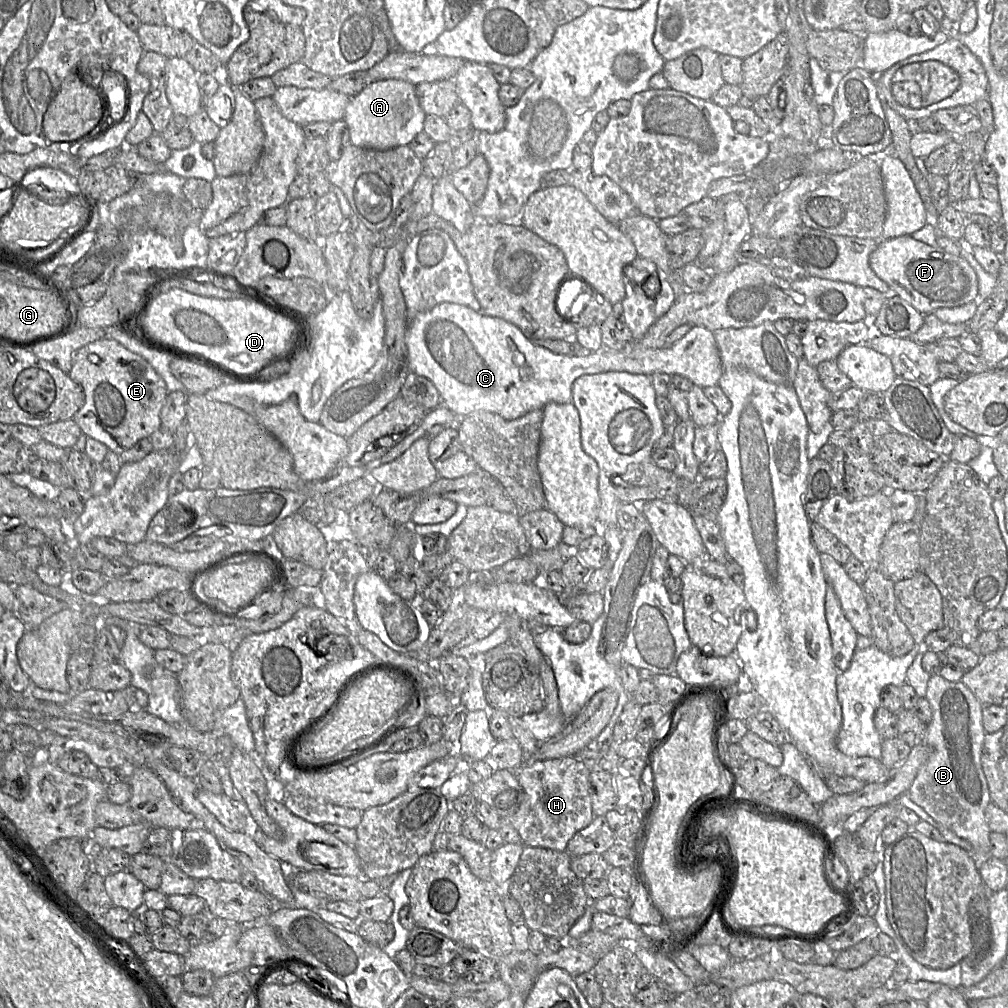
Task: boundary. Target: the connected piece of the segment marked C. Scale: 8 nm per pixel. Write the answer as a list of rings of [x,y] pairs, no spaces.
[[[444,302],[429,311],[418,314],[408,326],[406,334],[410,372],[428,378],[437,388],[442,404],[458,417],[466,417],[477,411],[496,413],[506,420],[514,420],[526,413],[543,409],[550,402],[569,403],[572,385],[582,375],[608,371],[632,374],[654,373],[681,375],[701,388],[717,386],[723,367],[713,332],[699,326],[691,330],[669,348],[660,349],[601,349],[582,355],[555,354],[536,344],[517,326],[501,318],[485,315],[464,305]]]

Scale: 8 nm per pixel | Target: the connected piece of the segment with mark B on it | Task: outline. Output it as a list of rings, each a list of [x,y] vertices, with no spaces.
[[[939,674],[931,675],[927,684],[926,699],[929,701],[933,713],[932,720],[926,727],[923,741],[929,748],[929,757],[918,770],[907,794],[914,803],[922,807],[935,821],[958,837],[968,841],[972,845],[973,854],[977,858],[984,858],[989,855],[989,834],[991,832],[985,818],[985,809],[991,799],[988,783],[981,765],[986,735],[982,723],[984,705],[962,681],[950,682]]]

